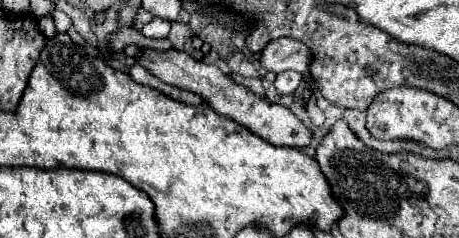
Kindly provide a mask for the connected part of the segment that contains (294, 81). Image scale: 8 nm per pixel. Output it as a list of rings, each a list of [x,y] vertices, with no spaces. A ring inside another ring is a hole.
[[[283,71],[277,75],[274,86],[281,95],[289,95],[299,87],[301,81],[303,81],[303,75],[299,75],[297,71]]]

